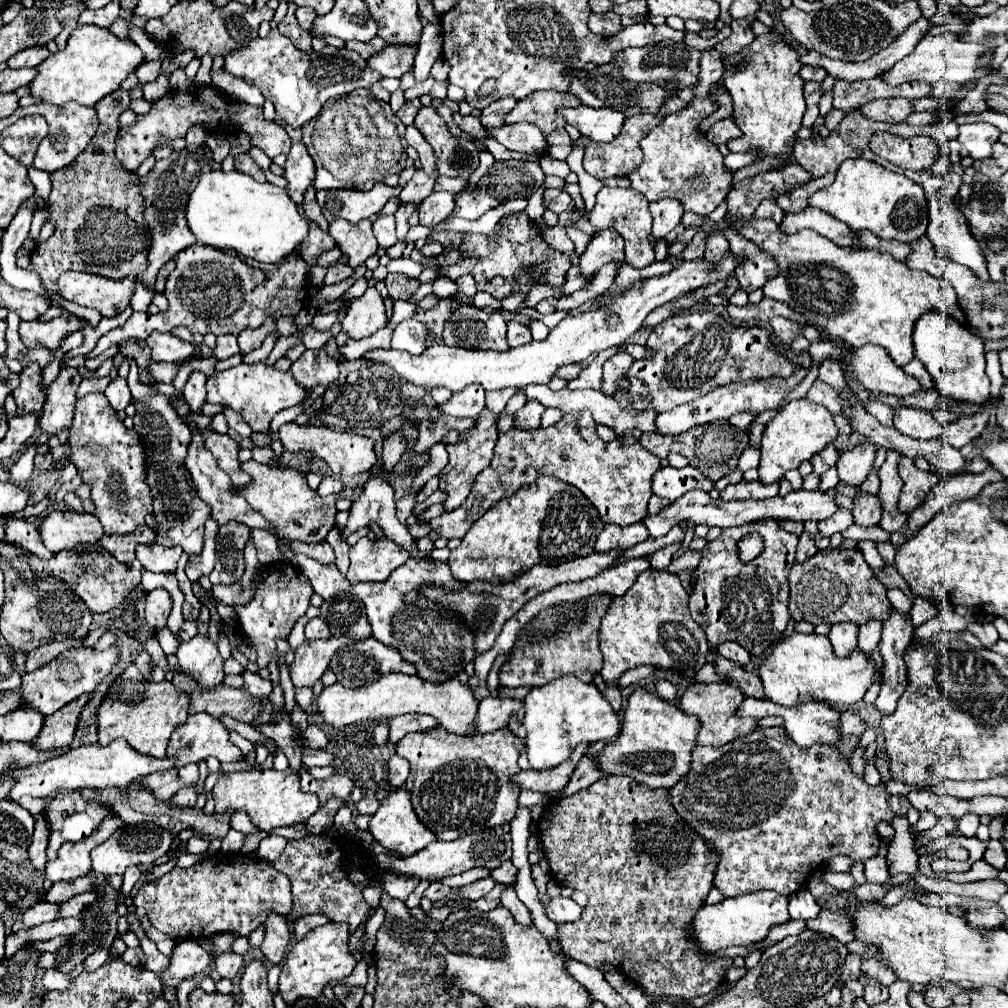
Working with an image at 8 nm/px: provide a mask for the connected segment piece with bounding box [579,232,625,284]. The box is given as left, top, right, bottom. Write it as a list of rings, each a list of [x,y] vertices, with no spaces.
[[[617,232],[595,234],[587,250],[581,254],[581,264],[579,264],[581,276],[585,278],[587,284],[591,284],[599,268],[609,262],[625,264],[625,248],[621,244],[621,236],[617,236]]]

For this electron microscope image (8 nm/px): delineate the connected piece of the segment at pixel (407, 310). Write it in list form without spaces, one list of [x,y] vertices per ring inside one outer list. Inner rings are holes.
[[[397,300],[397,302],[395,302],[395,312],[393,312],[391,320],[393,320],[395,326],[397,326],[401,320],[411,318],[417,310],[419,310],[419,306],[417,306],[415,302],[403,302],[403,300]]]

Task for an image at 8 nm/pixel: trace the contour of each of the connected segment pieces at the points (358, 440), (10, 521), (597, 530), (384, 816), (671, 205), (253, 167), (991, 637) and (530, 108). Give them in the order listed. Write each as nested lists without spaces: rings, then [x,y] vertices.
[[[287,422],[279,428],[279,440],[287,452],[313,452],[321,460],[325,460],[335,474],[345,474],[353,476],[359,472],[369,472],[377,458],[373,454],[373,442],[371,438],[359,436],[359,434],[349,434],[349,432],[337,432],[327,426],[317,426],[317,424],[297,424],[297,422]]]
[[[3,516],[1,520],[5,520],[5,542],[23,546],[29,552],[43,556],[43,544],[39,542],[35,524],[29,524],[21,518],[9,518],[9,516]]]
[[[541,476],[533,486],[521,488],[511,498],[493,504],[493,508],[489,508],[471,526],[461,544],[455,550],[451,550],[449,568],[453,572],[453,578],[461,582],[475,582],[475,580],[485,580],[491,584],[509,582],[539,562],[563,564],[565,560],[573,560],[573,556],[587,556],[589,552],[595,552],[595,542],[597,536],[603,532],[603,528],[605,524],[601,524],[597,508],[593,508],[593,504],[583,496],[583,492],[561,480]]]
[[[397,788],[397,790],[391,792],[387,798],[381,800],[381,806],[379,806],[377,814],[371,816],[369,832],[373,834],[373,838],[375,838],[381,846],[399,852],[401,856],[411,856],[411,854],[423,850],[429,842],[435,840],[433,832],[431,832],[429,828],[425,828],[425,826],[417,820],[415,812],[413,812],[413,806],[411,806],[411,802],[409,802],[409,792],[405,792],[405,788]]]
[[[663,198],[657,202],[649,204],[651,216],[653,216],[653,238],[665,238],[679,222],[683,216],[683,208],[679,200],[673,198]]]
[[[239,154],[239,156],[235,158],[235,168],[237,168],[239,172],[249,174],[249,176],[255,178],[257,182],[265,182],[265,174],[263,174],[263,170],[257,166],[257,162],[255,162],[249,154]]]
[[[969,624],[967,626],[967,630],[971,630],[979,640],[981,640],[981,644],[983,646],[993,646],[997,640],[999,640],[999,632],[995,630],[995,626],[993,624]]]
[[[537,90],[523,100],[517,102],[517,106],[505,116],[505,124],[515,124],[529,120],[533,122],[543,136],[547,138],[553,130],[563,128],[565,120],[555,114],[559,106],[577,106],[579,100],[569,92],[557,92],[557,90]]]

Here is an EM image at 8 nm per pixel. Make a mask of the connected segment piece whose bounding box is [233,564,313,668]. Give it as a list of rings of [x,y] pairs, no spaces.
[[[283,564],[283,568],[271,572],[267,576],[267,582],[261,582],[253,594],[253,598],[247,604],[233,606],[233,612],[237,614],[237,626],[247,638],[255,650],[257,650],[257,664],[263,668],[269,664],[269,660],[277,654],[275,652],[275,640],[287,638],[297,618],[301,618],[307,608],[309,600],[313,596],[313,588],[309,584],[307,576],[301,576],[301,572],[293,570],[289,564]]]

